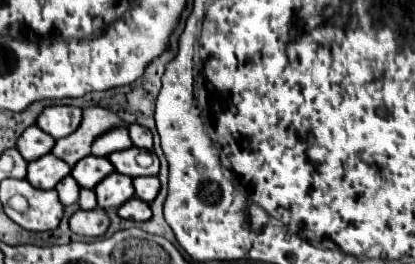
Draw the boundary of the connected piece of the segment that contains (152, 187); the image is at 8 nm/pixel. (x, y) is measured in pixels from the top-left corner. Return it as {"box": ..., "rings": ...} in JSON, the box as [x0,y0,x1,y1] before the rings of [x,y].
{"box":[135,177,159,203],"rings":[[[137,177],[135,181],[135,195],[147,203],[151,203],[159,193],[159,179],[157,177]]]}

